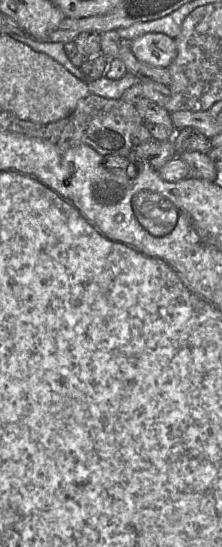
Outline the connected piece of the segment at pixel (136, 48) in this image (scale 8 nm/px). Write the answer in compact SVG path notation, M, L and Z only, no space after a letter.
M146 33L129 43L137 59L154 67L168 68L177 55L175 38L163 33Z

